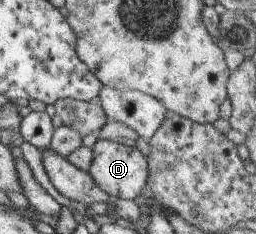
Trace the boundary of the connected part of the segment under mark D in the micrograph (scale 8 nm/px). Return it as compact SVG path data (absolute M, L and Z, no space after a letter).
M96 138L90 150L92 160L87 173L102 192L105 192L112 200L134 200L141 193L148 176L147 158L136 147L122 145L120 141Z

